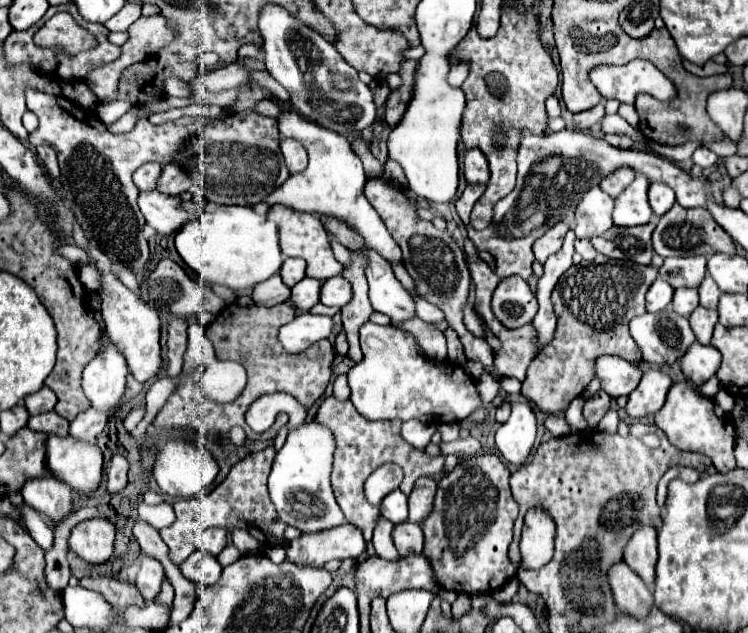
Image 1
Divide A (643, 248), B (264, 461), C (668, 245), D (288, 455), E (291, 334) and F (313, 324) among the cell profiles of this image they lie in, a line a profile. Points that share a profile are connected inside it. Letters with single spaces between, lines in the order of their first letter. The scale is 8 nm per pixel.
A
B
C
D
E F

